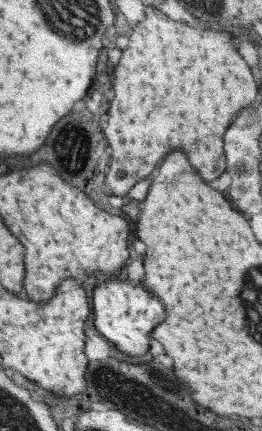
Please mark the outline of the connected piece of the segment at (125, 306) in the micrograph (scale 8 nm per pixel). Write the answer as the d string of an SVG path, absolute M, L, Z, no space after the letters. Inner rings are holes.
M112 276L112 280L102 281L93 291L92 308L94 308L94 326L97 331L108 339L108 342L114 344L120 352L125 352L130 356L142 356L150 348L150 334L152 330L164 322L164 306L158 298L154 298L148 290L142 286L134 286L129 279L120 280L117 276Z

